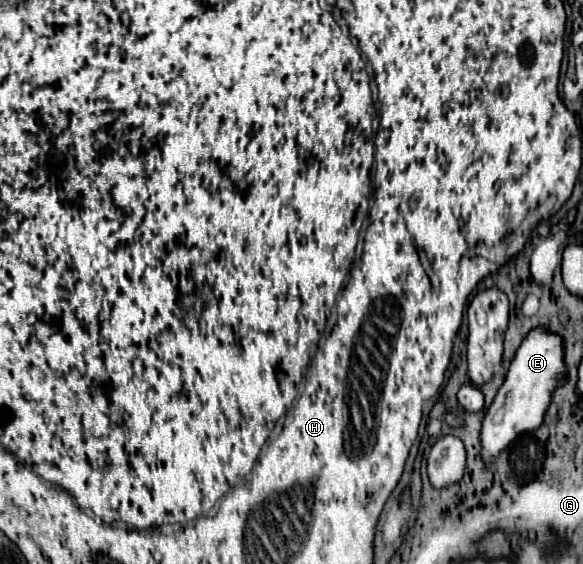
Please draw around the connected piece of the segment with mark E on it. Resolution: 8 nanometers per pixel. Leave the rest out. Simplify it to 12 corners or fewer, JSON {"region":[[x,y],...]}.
{"region":[[535,328],[489,406],[483,458],[535,430],[565,374],[565,340]]}

